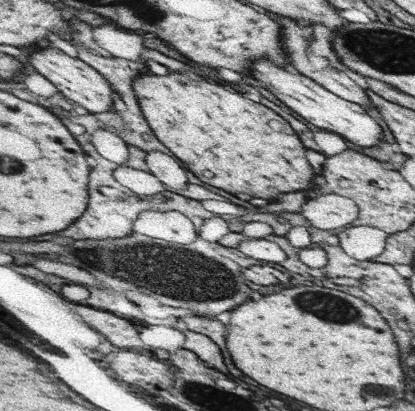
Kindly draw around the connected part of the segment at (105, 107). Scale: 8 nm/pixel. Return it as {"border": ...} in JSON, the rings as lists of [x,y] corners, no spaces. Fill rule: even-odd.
{"border":[[[53,47],[38,48],[36,52],[32,52],[30,64],[54,86],[57,86],[59,93],[62,93],[69,101],[72,100],[72,102],[83,106],[89,113],[98,114],[112,111],[112,91],[116,90],[92,65],[86,64],[78,57],[70,57],[62,50]]]}

